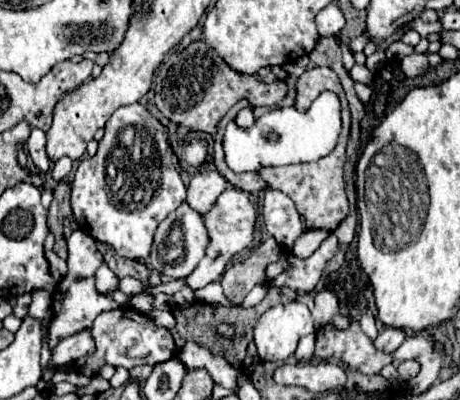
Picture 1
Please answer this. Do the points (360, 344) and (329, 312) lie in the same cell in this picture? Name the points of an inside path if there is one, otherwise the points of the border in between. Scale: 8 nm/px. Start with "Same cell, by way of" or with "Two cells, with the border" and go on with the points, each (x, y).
Two cells, with the border (317, 333), (319, 329), (327, 325), (332, 325), (338, 330), (347, 330), (351, 326), (351, 319)

